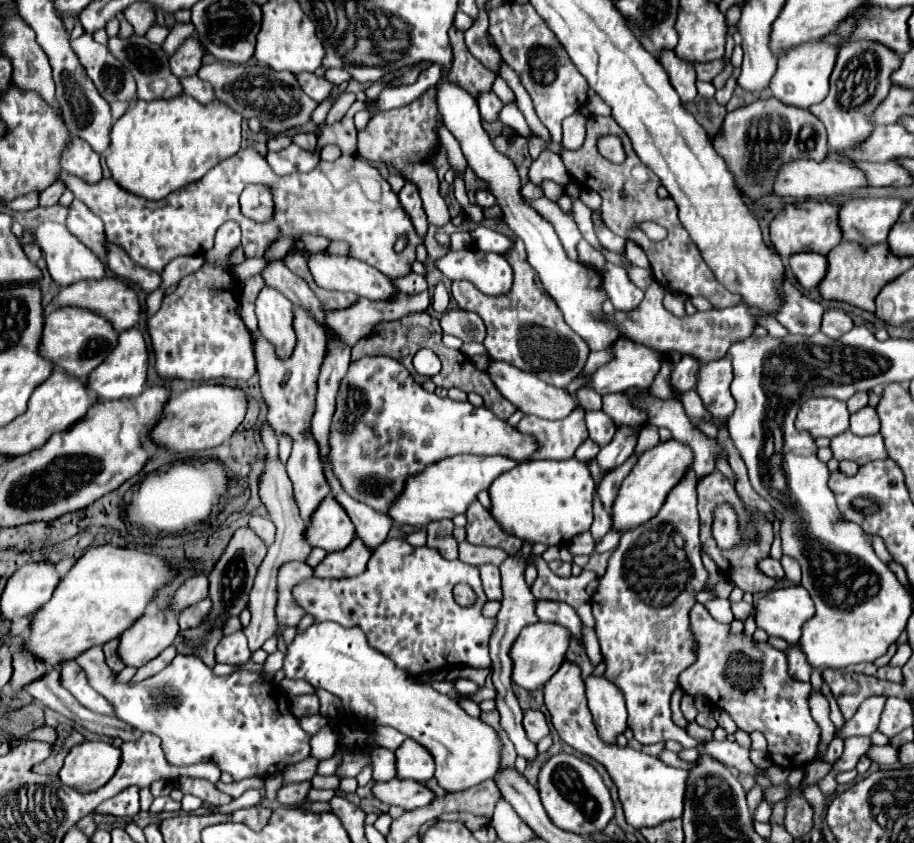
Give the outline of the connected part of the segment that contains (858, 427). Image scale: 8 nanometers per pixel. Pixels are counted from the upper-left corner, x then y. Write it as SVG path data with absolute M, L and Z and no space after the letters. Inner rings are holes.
M864 407L858 413L850 415L850 431L854 435L866 437L866 435L876 435L880 431L880 421L876 417L874 407Z

